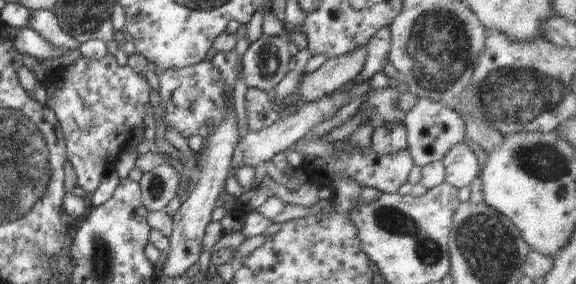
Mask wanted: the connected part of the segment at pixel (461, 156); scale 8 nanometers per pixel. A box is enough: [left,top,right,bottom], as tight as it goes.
[441,142,480,189]

